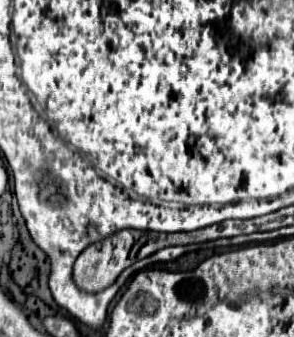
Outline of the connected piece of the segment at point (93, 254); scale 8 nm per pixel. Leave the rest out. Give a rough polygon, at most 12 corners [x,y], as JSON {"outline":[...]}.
{"outline":[[109,238],[87,246],[75,282],[99,292],[119,274],[109,266]]}

